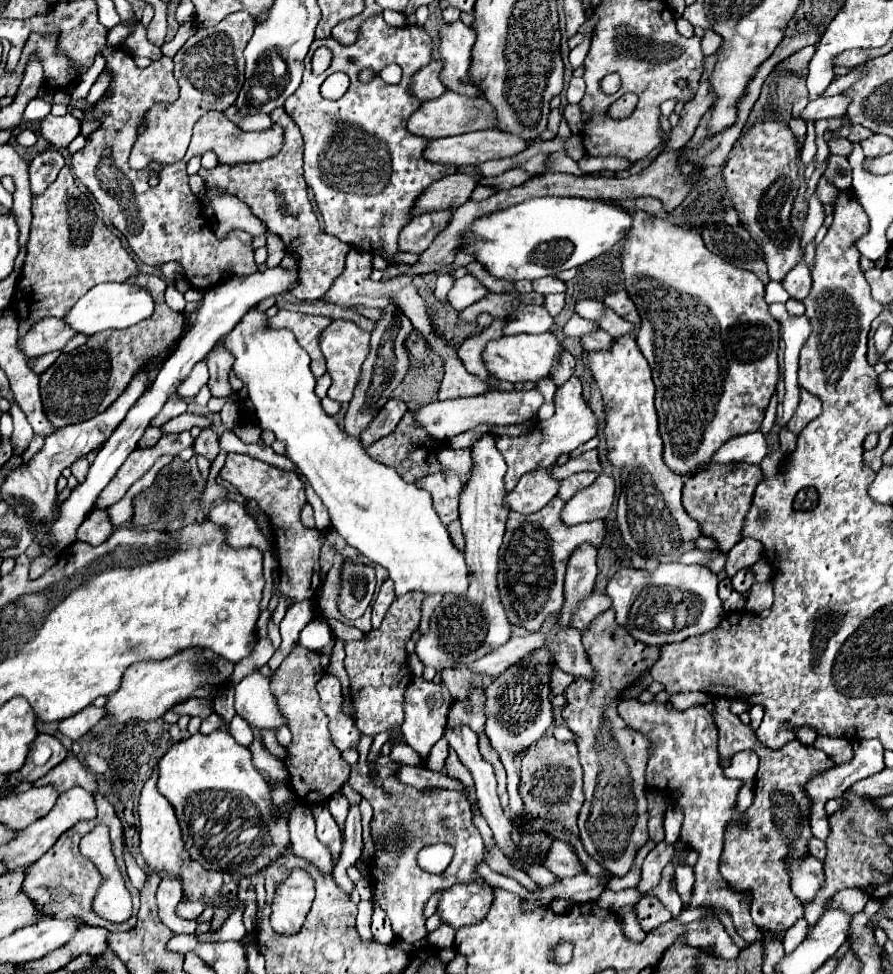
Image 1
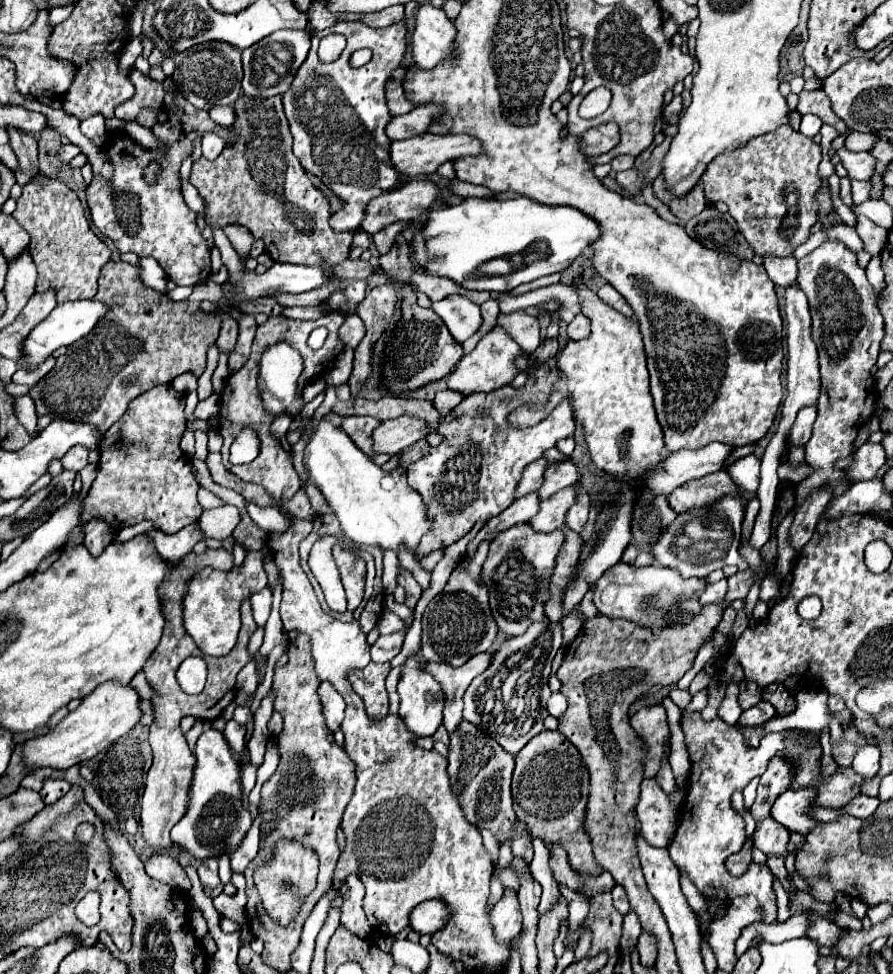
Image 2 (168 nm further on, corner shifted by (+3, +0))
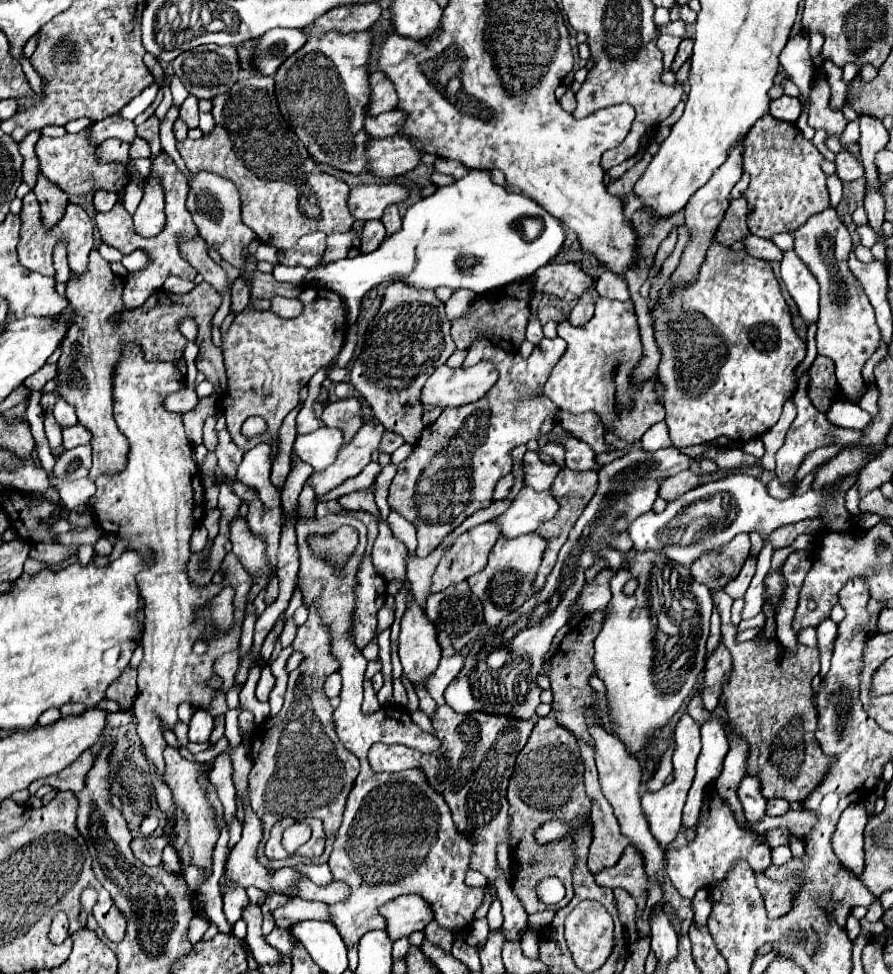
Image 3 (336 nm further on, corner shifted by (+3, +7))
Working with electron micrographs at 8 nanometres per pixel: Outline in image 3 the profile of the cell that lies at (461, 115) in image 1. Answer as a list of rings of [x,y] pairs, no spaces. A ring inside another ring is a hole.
[[[394,109],[388,113],[376,115],[376,117],[366,117],[364,119],[364,131],[372,139],[384,139],[384,137],[396,135],[402,123],[404,123],[404,113]]]

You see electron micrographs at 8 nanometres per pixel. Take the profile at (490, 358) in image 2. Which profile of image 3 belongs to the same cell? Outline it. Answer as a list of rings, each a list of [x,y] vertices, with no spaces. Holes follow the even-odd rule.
[[[488,361],[468,369],[450,369],[440,365],[422,387],[422,411],[430,411],[432,407],[458,407],[474,403],[490,391],[496,377],[496,369]]]

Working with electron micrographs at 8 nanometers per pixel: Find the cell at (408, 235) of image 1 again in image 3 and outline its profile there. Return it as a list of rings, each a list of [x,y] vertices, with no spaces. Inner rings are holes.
[[[368,221],[360,233],[360,253],[372,253],[376,245],[384,239],[386,229],[382,221]]]

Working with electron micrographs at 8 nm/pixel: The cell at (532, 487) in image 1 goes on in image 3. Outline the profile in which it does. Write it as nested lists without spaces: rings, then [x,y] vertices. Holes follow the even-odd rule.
[[[492,521],[472,527],[456,537],[456,541],[444,551],[434,575],[430,593],[440,593],[450,585],[462,583],[474,573],[480,573],[488,563],[488,553],[494,541],[500,537],[500,527]]]

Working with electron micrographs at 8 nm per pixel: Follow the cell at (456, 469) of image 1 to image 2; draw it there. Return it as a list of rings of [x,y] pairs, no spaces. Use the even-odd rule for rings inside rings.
[[[550,358],[546,364],[528,370],[524,388],[512,388],[508,384],[488,394],[468,396],[456,406],[456,412],[462,416],[458,420],[446,422],[440,428],[444,442],[406,470],[408,484],[422,494],[424,502],[428,504],[428,518],[432,522],[430,532],[420,540],[416,554],[418,558],[432,550],[450,546],[470,532],[476,522],[486,522],[500,514],[514,502],[516,482],[520,482],[520,474],[526,470],[526,466],[542,458],[544,452],[554,448],[558,440],[570,438],[574,434],[576,424],[568,398],[564,398],[564,402],[554,406],[542,422],[530,426],[528,430],[516,430],[516,426],[508,426],[508,414],[516,410],[516,406],[540,406],[548,402],[548,394],[552,394],[556,378],[560,378],[560,372],[556,372],[556,358]],[[478,408],[486,408],[488,416],[476,418]]]

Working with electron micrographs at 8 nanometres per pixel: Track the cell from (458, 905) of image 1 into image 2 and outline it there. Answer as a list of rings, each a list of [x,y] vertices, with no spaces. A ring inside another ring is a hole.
[[[436,898],[422,902],[410,914],[410,926],[420,934],[434,934],[436,930],[442,930],[446,924],[448,924],[448,906],[444,906],[444,902]]]

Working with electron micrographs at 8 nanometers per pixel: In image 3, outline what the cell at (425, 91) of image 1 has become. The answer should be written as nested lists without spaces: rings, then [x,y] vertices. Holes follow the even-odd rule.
[[[374,71],[370,75],[370,101],[368,101],[368,117],[380,115],[384,111],[392,111],[396,107],[396,91],[394,85],[380,73]]]

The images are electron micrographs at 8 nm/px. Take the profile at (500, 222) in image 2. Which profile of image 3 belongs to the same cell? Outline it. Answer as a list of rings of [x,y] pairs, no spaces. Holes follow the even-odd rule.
[[[468,171],[468,175],[456,179],[452,185],[438,187],[432,195],[410,205],[402,217],[400,231],[386,235],[376,251],[352,259],[346,257],[326,267],[316,265],[304,277],[304,283],[320,283],[336,291],[344,299],[348,323],[356,323],[364,295],[380,283],[402,281],[410,287],[430,291],[438,287],[492,291],[512,281],[526,279],[536,269],[544,267],[558,255],[564,239],[564,223],[554,219],[530,197],[510,193],[492,183],[490,171]],[[502,213],[506,213],[506,229]],[[524,219],[538,219],[542,225],[540,233],[530,241],[526,241],[522,227]]]

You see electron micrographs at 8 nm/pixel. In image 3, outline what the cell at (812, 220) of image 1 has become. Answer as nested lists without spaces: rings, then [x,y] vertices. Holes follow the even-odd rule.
[[[828,79],[814,81],[810,85],[810,111],[808,111],[808,125],[822,127],[828,135],[838,135],[846,129],[848,119],[840,109],[830,107],[830,85]]]

